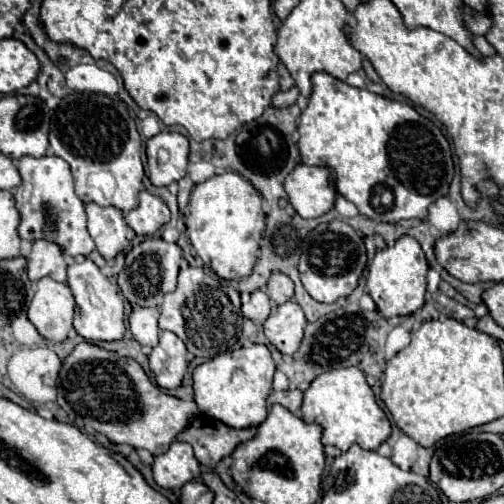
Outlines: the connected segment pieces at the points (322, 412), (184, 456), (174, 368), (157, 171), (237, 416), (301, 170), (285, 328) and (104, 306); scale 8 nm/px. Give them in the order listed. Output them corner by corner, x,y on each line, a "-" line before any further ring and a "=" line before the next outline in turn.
356,366
320,374
304,392
302,418
320,424
324,428
322,444
332,444
342,452
346,452
350,444
360,444
364,450
376,450
392,432
388,416
378,406
376,396
366,382
366,374
=
174,442
166,454
156,456
152,472
156,484
166,490
178,490
186,482
198,480
202,474
200,462
186,442
=
162,330
158,346
152,350
148,358
150,358
150,370
160,388
180,386
188,362
186,362
186,346
176,334
=
160,132
146,142
148,178
154,186
168,186
186,176
188,138
178,132
=
243,335
233,346
233,349
222,352
220,356
214,356
194,370
194,400
204,416
216,418
216,420
224,422
226,426
232,426
232,428
258,426
268,416
266,398
270,392
275,392
272,387
275,371
276,364
269,348
264,344
252,342
250,338
=
298,164
284,182
290,204
302,218
318,218
334,208
336,182
328,168
=
290,300
282,306
272,306
268,320
264,322
266,338
282,352
282,354
296,354
304,336
306,316
302,308
=
82,260
78,264
68,266
68,286
76,298
76,314
74,314
74,328
76,332
88,342
100,340
122,340
124,328
124,302
123,297
92,260

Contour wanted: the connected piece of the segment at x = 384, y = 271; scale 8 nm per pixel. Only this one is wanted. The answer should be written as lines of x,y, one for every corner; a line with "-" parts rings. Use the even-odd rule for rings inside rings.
402,236
400,240
396,240
394,246
376,252
366,278
368,294
374,298
378,310
386,318
414,314
424,304
426,298
426,272
428,262
420,244
410,236

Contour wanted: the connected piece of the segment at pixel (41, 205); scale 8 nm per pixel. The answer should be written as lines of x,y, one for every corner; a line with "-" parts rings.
22,156
16,166
22,176
22,184
14,192
16,206
22,216
18,228
20,238
30,242
44,238
62,246
64,254
88,256
94,250
94,240
86,230
84,202
74,192
74,178
70,166
58,156

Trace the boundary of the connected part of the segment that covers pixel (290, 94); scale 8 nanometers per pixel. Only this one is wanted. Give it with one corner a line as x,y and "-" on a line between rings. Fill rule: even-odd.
292,86
290,90
286,90
286,92
278,92
276,96
274,96
274,106
280,106
280,108
284,108
284,106
292,106
294,102
296,102
296,98
300,96
300,90
298,90
298,86

